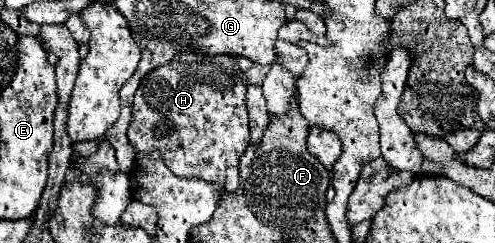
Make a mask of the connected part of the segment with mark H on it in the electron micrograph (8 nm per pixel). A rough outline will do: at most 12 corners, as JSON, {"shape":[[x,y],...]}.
{"shape":[[233,55],[141,79],[129,141],[177,177],[239,185],[249,145]]}

